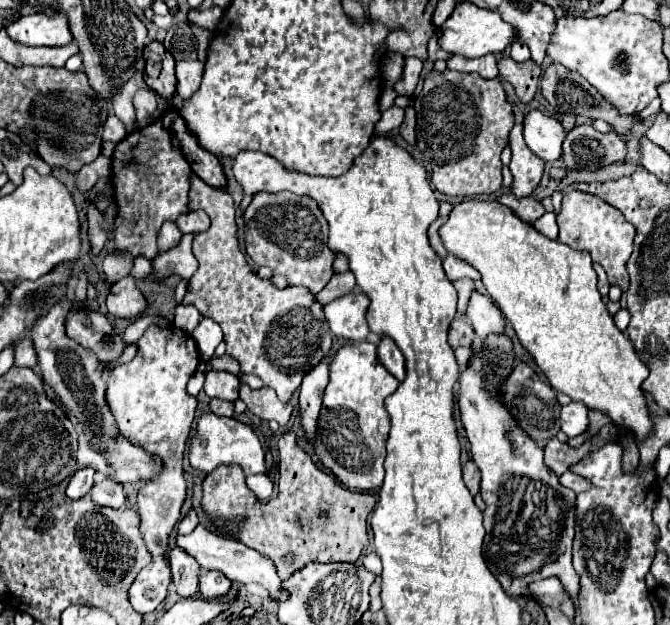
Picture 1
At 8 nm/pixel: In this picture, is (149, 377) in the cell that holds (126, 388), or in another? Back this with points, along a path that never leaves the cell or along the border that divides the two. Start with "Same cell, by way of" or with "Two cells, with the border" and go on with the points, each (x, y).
Same cell, by way of (140, 384)

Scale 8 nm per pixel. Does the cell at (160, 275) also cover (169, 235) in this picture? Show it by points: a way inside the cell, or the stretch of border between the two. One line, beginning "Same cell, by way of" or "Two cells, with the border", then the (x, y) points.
Two cells, with the border (160, 252), (165, 252), (171, 250), (173, 247), (176, 247), (179, 244), (179, 241), (181, 241), (182, 234)

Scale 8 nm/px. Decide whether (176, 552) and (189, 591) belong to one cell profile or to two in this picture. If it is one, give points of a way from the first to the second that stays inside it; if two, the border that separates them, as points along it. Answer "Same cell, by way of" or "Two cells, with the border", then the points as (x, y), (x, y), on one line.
Same cell, by way of (189, 569)

